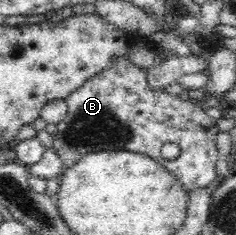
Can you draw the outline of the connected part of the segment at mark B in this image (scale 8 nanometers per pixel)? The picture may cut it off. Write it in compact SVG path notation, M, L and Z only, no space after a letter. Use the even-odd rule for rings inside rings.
M119 56L109 68L103 68L72 92L67 98L68 112L57 125L57 131L52 135L52 145L66 168L71 168L83 155L97 151L127 150L147 154L173 173L183 187L193 191L198 188L208 188L218 182L215 164L217 164L217 144L215 136L219 134L215 119L209 117L205 110L195 105L195 100L183 101L163 89L152 89L147 81L146 72L135 66L127 56ZM167 142L179 145L180 154L174 159L164 159L161 146Z

